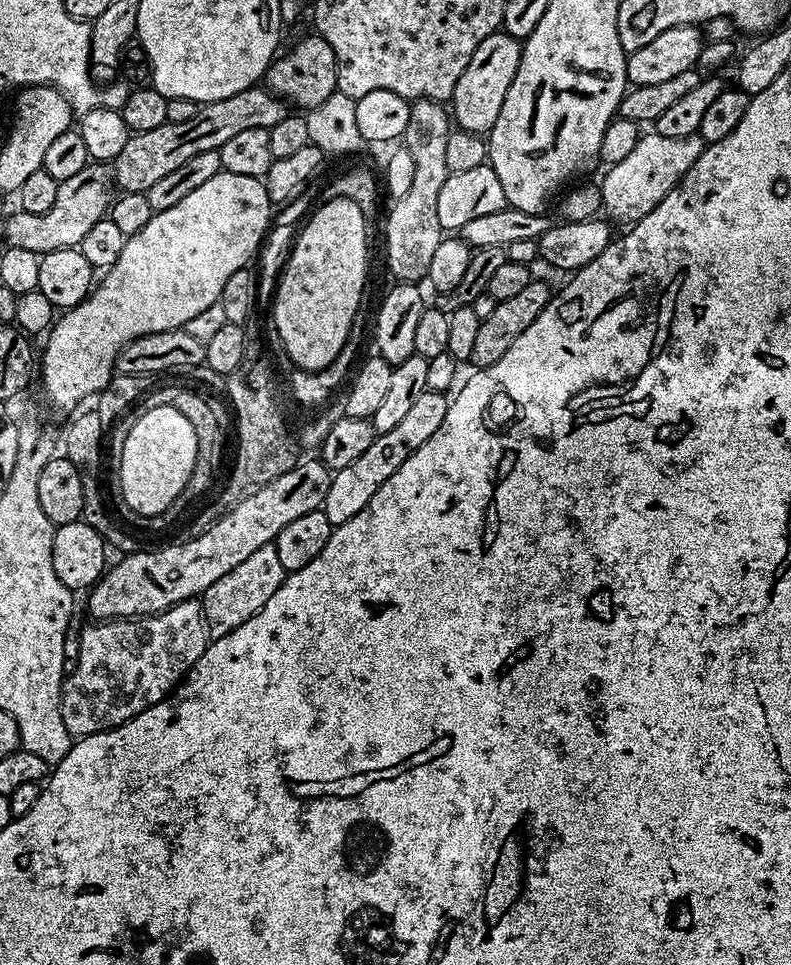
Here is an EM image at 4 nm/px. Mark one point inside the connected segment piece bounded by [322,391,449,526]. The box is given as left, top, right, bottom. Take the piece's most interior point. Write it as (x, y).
(350, 488)

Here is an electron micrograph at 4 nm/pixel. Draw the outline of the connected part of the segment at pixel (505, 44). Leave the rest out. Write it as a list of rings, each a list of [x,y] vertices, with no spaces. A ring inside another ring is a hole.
[[[503,30],[490,34],[490,38],[482,38],[466,70],[462,70],[462,78],[458,78],[458,86],[454,86],[450,101],[450,116],[459,131],[481,134],[491,132],[494,122],[498,122],[502,102],[506,102],[506,90],[510,90],[510,82],[514,82],[521,47],[521,41]]]

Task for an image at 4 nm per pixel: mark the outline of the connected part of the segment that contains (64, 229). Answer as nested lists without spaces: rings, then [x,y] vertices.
[[[89,162],[85,168],[78,170],[78,174],[60,181],[54,206],[50,206],[46,214],[13,211],[10,244],[41,254],[63,248],[79,248],[82,238],[86,238],[86,234],[94,227],[94,222],[109,215],[113,199],[114,181],[111,171],[103,163]]]

